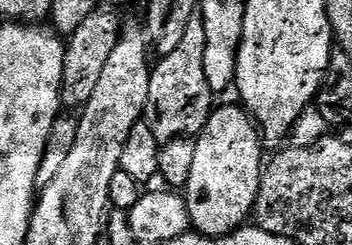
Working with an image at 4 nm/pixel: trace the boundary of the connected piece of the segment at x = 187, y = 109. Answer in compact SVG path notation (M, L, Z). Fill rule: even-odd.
M185 41L176 51L159 59L148 75L148 91L142 121L154 132L156 141L163 144L176 138L199 135L214 109L214 93L203 71L203 52L199 41Z

